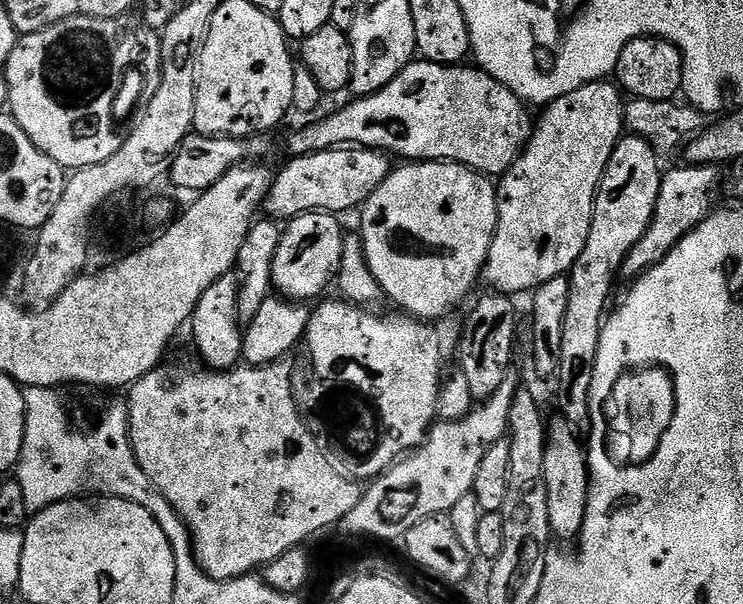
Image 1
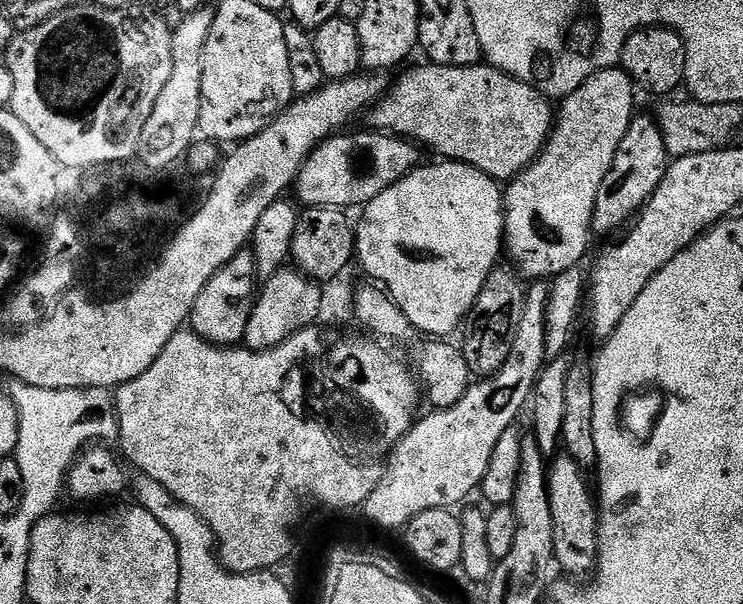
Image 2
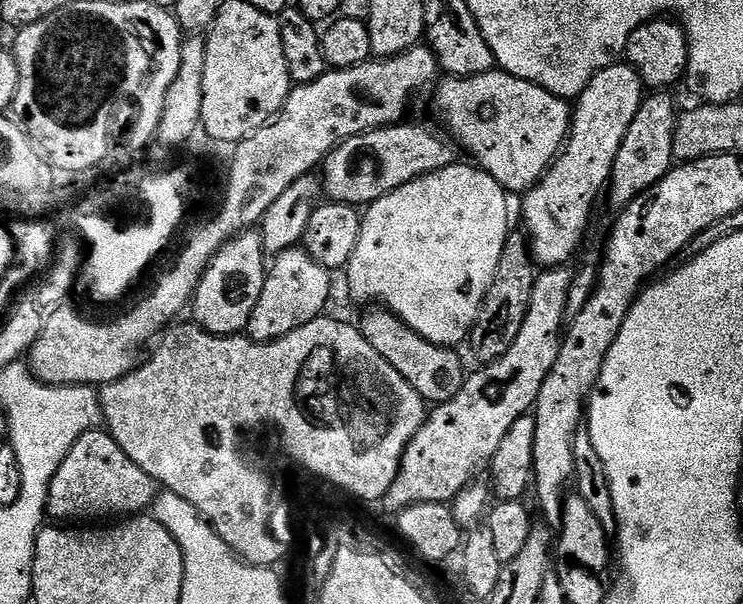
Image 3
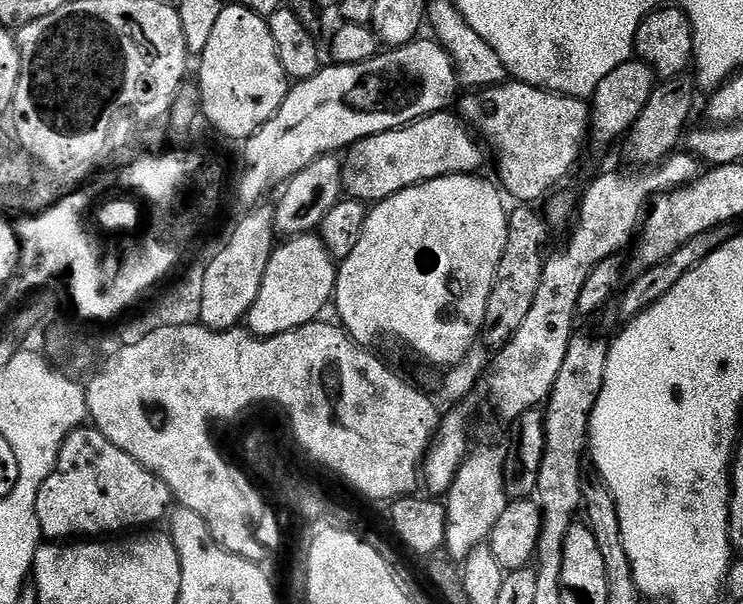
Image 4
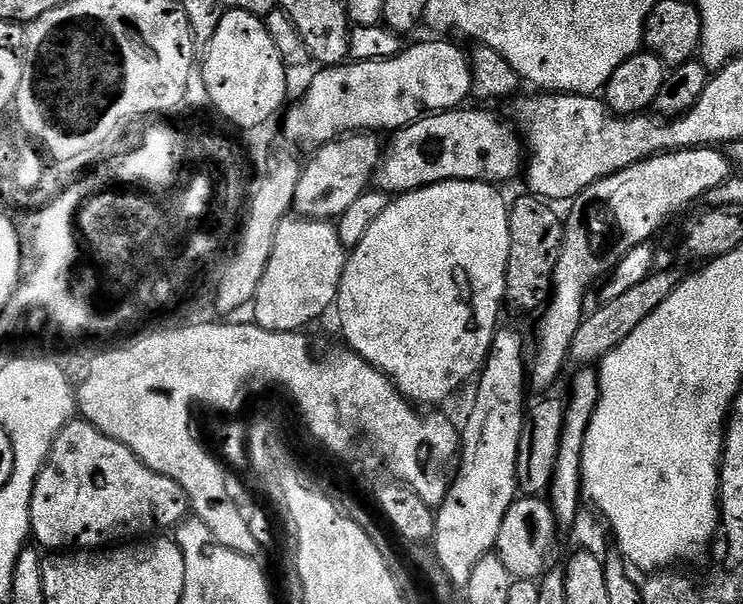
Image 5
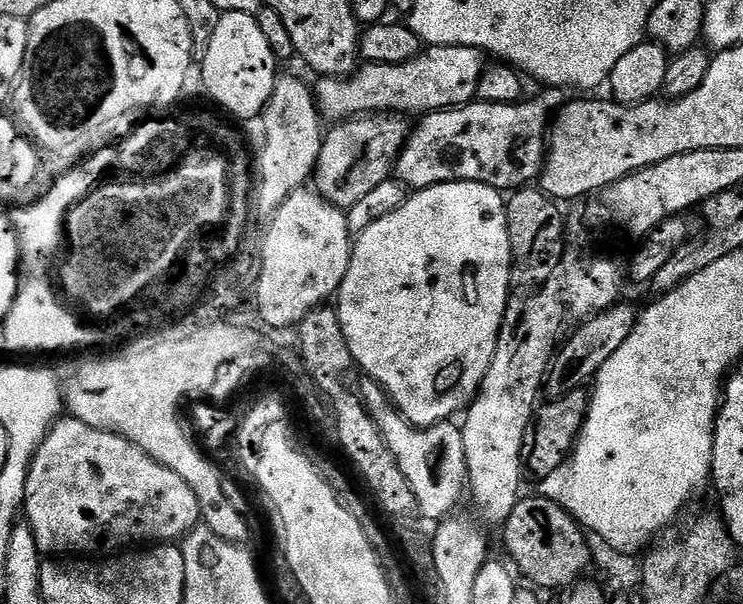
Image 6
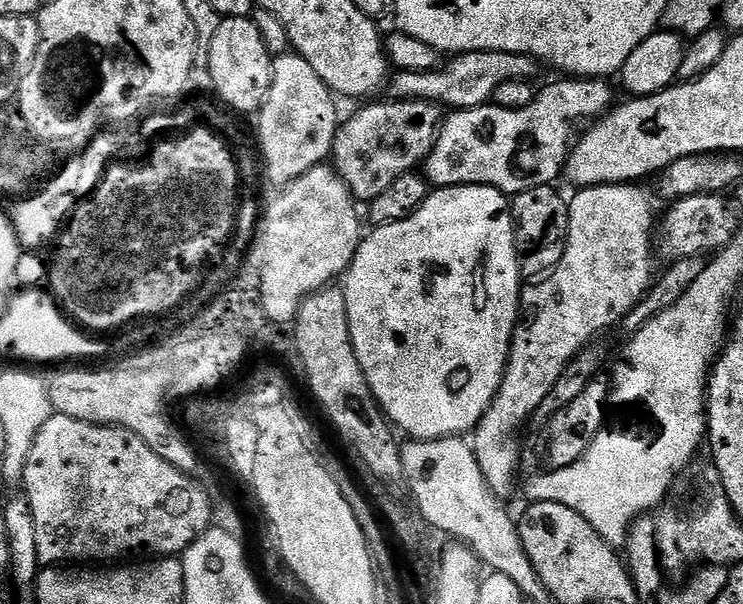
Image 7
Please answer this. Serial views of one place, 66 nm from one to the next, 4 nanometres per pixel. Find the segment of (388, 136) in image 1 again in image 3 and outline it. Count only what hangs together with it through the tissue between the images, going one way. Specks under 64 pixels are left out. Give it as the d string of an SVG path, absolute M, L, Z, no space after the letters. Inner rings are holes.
M493 70L477 76L448 76L435 85L435 92L436 112L444 123L443 131L451 137L461 153L469 152L473 156L471 159L490 173L505 193L523 194L534 187L548 173L548 167L568 143L574 117L573 105L560 96L550 94L542 86L514 78L506 71Z

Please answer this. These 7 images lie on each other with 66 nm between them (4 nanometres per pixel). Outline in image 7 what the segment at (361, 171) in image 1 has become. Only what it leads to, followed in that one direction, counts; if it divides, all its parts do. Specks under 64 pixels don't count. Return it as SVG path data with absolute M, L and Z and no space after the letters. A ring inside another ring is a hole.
M556 79L560 80L544 89L541 87L535 100L530 106L522 106L522 110L506 110L489 102L480 108L461 108L445 115L436 144L422 165L429 185L436 188L457 188L463 184L490 186L509 198L522 190L555 185L555 180L561 179L574 137L582 126L599 120L614 104L607 79Z

